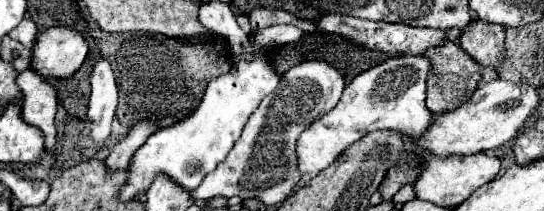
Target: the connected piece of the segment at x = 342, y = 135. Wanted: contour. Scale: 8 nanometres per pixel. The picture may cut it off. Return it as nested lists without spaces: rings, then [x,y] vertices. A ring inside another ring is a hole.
[[[394,56],[386,62],[358,74],[346,88],[336,108],[324,118],[310,124],[298,138],[298,170],[306,176],[316,176],[336,162],[340,154],[374,130],[400,130],[416,140],[430,124],[430,110],[426,110],[426,74],[430,62],[424,56]]]

